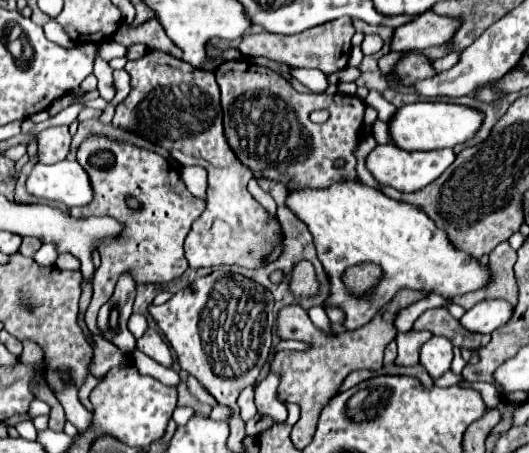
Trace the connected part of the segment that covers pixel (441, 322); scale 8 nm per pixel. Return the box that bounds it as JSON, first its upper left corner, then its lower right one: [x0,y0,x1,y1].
[414,308,490,350]

